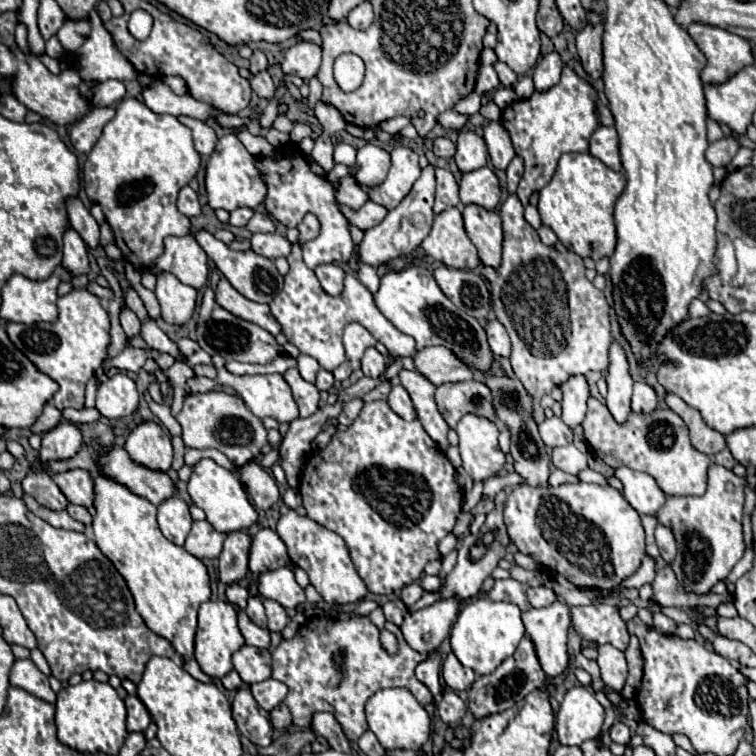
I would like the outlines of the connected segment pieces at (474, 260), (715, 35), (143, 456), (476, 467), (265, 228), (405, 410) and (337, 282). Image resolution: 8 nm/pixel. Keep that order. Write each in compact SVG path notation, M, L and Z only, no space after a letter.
M446 208L436 214L432 230L422 242L422 250L426 256L452 268L474 270L480 266L478 250L464 230L460 208Z
M690 24L688 34L708 60L706 68L702 70L704 84L722 84L734 76L734 72L754 62L748 40L732 32L710 28L710 24Z
M144 422L130 432L126 440L126 452L136 464L150 470L168 472L172 466L170 434L166 436L166 432L154 422Z
M466 414L456 432L460 436L462 468L474 482L484 482L504 468L504 452L498 446L498 428L486 418Z
M256 212L252 216L252 220L248 222L248 230L250 232L274 232L276 226L274 226L274 220L270 216L262 216L260 212Z
M402 384L392 386L392 392L390 392L390 396L388 396L388 404L390 404L390 408L392 408L398 416L402 416L404 420L416 418L416 410L414 410L414 406L412 406L412 400L410 400L410 396L408 396L408 392L406 392L406 388L404 388Z
M320 264L314 272L316 272L326 294L338 296L342 292L342 284L344 284L346 274L338 264Z

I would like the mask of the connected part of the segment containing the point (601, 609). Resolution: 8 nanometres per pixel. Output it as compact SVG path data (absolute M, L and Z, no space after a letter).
M598 602L592 606L572 606L570 608L574 632L594 644L612 644L618 650L628 646L628 628L618 614L618 606L608 602Z

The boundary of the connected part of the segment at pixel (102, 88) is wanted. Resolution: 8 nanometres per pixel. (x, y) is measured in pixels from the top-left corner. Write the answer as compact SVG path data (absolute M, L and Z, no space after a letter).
M106 80L92 86L92 104L95 107L108 107L120 102L126 94L126 88L120 80Z

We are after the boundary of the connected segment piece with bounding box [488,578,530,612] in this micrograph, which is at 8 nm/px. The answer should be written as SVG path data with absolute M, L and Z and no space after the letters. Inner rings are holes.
M508 578L508 580L496 580L494 588L488 594L490 600L504 600L504 602L512 602L516 604L522 612L526 612L530 608L530 602L526 598L526 586Z

